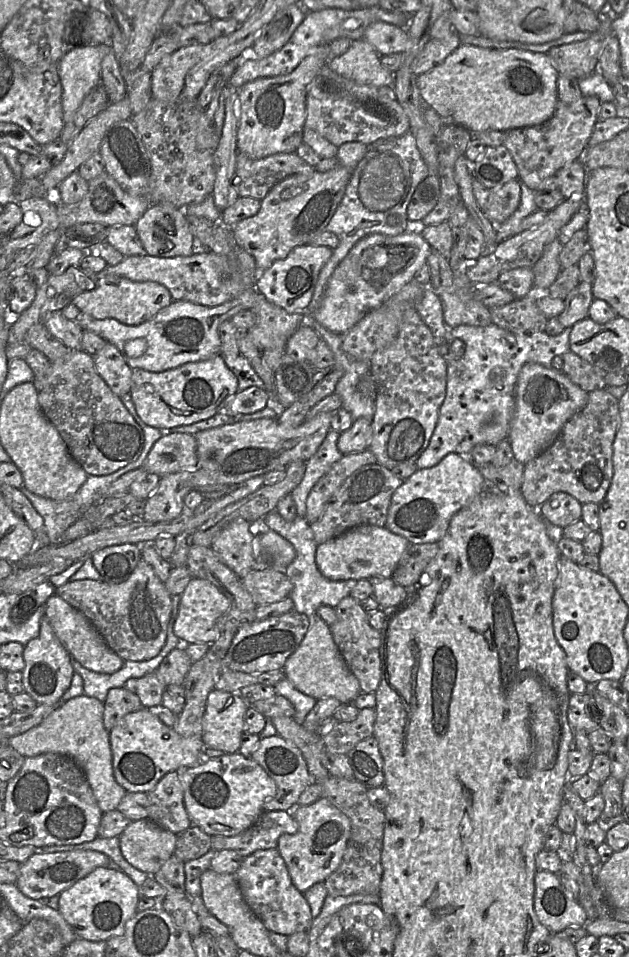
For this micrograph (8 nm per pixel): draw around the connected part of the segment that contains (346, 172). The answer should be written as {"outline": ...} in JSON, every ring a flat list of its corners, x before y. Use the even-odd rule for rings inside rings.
{"outline":[[347,142,338,147,338,164,327,172,314,171,309,175,291,175,276,184,261,201,258,213,237,223,231,229,238,249,250,254,258,272,264,272,275,261,284,259,298,246,308,244,325,230,341,202,354,168,362,160,368,145]]}

